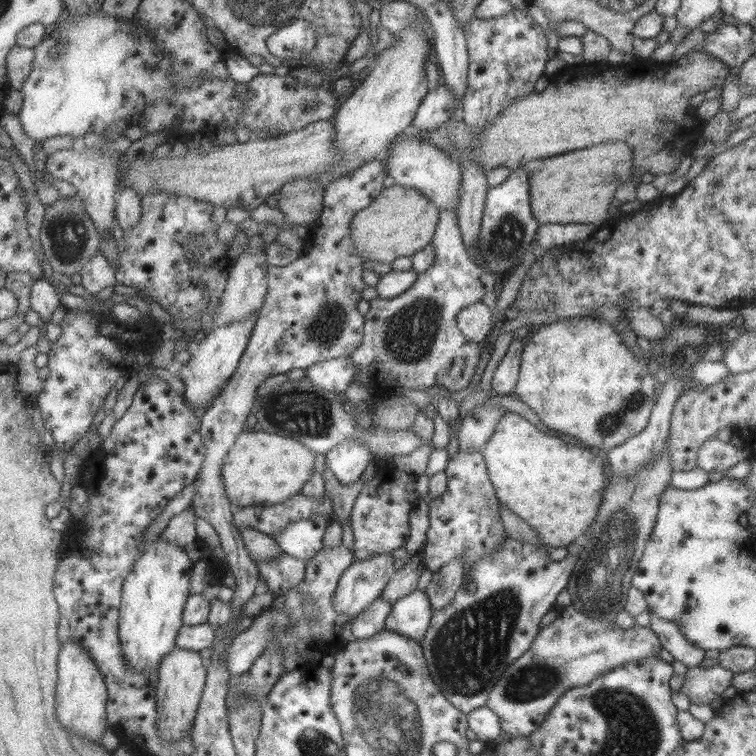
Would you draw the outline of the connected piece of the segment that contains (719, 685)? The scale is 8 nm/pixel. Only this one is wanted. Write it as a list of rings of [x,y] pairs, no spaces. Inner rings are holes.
[[[704,661],[695,668],[687,668],[679,690],[689,697],[690,703],[707,704],[729,686],[733,674],[719,664]]]

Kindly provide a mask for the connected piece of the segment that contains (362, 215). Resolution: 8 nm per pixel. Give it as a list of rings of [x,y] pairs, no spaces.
[[[392,185],[386,187],[349,222],[349,237],[363,262],[391,263],[398,256],[411,256],[429,245],[439,218],[438,208],[419,191]]]

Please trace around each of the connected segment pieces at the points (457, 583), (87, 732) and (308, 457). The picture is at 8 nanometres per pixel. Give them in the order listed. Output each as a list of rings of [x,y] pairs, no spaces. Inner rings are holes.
[[[461,557],[443,565],[441,569],[432,573],[430,583],[424,593],[430,600],[432,612],[436,612],[451,603],[455,591],[462,586],[465,563]]]
[[[63,641],[56,660],[57,684],[55,686],[55,717],[61,727],[77,737],[101,744],[102,732],[107,727],[105,707],[108,694],[103,676],[97,671],[95,661],[89,657],[87,649],[77,645],[77,641]]]
[[[256,429],[242,430],[229,448],[222,465],[223,487],[234,509],[273,505],[297,494],[314,472],[314,453],[303,444],[278,434]]]

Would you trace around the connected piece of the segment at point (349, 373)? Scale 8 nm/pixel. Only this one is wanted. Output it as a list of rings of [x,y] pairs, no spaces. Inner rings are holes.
[[[339,357],[320,361],[304,370],[311,384],[335,394],[343,394],[355,375],[355,366],[351,360]]]

